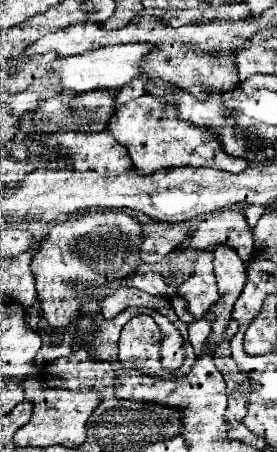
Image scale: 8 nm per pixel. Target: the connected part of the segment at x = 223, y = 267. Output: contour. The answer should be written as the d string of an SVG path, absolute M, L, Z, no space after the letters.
M216 245L216 249L214 249L214 275L218 281L222 303L216 305L216 309L212 309L216 315L216 321L212 323L212 333L210 333L210 350L212 351L216 349L220 337L224 335L226 321L230 319L232 307L244 289L246 265L244 265L244 261L240 261L238 253L232 247Z

